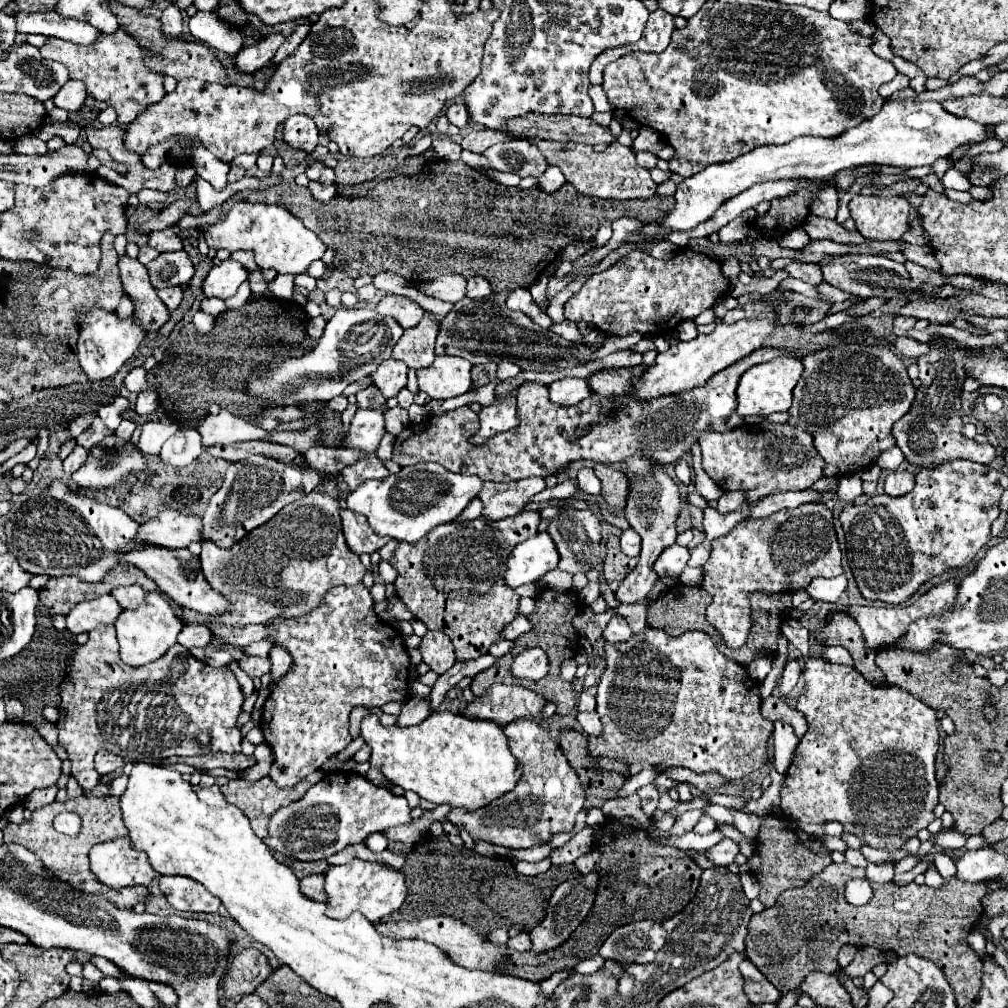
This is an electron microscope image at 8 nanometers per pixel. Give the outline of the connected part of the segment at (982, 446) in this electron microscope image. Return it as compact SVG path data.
M932 339L930 341L930 353L920 357L918 367L920 367L920 389L916 395L916 403L912 403L912 411L900 419L894 427L896 435L896 445L902 449L904 457L908 463L912 463L918 469L924 467L936 467L950 463L954 459L968 459L968 461L978 461L982 465L990 465L998 457L998 449L990 443L976 443L974 439L968 439L962 435L964 429L964 413L962 413L962 403L960 403L960 393L962 393L962 383L966 379L966 367L964 361L970 359L972 355L964 349L958 349L954 343Z

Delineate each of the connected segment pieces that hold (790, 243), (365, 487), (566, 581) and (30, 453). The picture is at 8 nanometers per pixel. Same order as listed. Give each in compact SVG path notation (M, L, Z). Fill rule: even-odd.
M796 227L796 229L792 229L792 231L788 231L780 241L778 241L782 247L790 247L790 249L802 249L802 247L806 247L806 245L810 245L812 243L812 239L810 239L810 235L802 229L802 227Z
M416 463L402 467L400 473L390 473L386 479L362 483L346 499L348 509L364 515L378 535L390 535L398 541L418 543L434 527L454 521L472 499L482 491L484 481L476 475L460 475L446 471L440 463Z
M554 569L550 571L548 575L542 577L540 581L542 587L548 587L548 589L556 589L556 591L572 591L572 575L570 573L564 573L562 569Z
M38 437L26 446L21 452L11 457L1 465L1 473L5 474L17 465L25 464L27 465L37 454Z

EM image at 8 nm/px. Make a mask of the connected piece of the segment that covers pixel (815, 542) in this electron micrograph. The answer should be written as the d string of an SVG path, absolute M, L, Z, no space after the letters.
M824 503L782 509L766 519L744 519L728 535L712 541L702 581L702 589L712 597L708 621L720 631L728 647L742 647L752 626L750 593L792 593L806 589L814 577L840 573L842 551L834 531L834 513Z

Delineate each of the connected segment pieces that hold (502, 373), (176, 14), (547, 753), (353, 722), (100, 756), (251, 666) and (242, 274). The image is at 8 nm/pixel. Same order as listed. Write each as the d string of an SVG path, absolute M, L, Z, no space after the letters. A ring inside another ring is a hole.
M504 361L504 363L498 365L498 377L496 377L496 381L512 379L512 377L516 377L520 371L522 371L522 369L520 369L518 365L514 365L514 363L510 363L510 361Z
M168 5L160 17L162 23L162 31L164 35L170 37L180 37L182 35L182 17L180 17L180 9L174 5Z
M516 719L508 723L504 733L508 737L510 753L522 765L520 781L512 791L476 811L454 807L448 815L448 821L464 827L474 839L512 849L528 849L532 845L550 841L556 833L574 829L576 815L584 805L584 789L580 787L580 779L572 771L568 759L564 759L556 739L552 739L546 729L530 719Z
M355 707L350 714L350 728L349 731L352 735L352 738L355 739L360 733L359 723L362 719L370 713L370 710L366 707Z
M98 751L96 753L96 771L100 775L106 775L106 773L112 773L120 767L124 767L126 759L120 757L120 755L114 755L114 753L108 753L108 751Z
M242 655L242 659L238 661L238 665L254 679L254 677L262 677L264 673L270 671L272 663L270 659L262 659L262 657L252 657L252 655Z
M222 261L220 265L214 265L208 273L208 277L202 283L202 291L206 297L218 297L218 299L230 299L236 295L240 283L248 277L248 271L238 261Z

